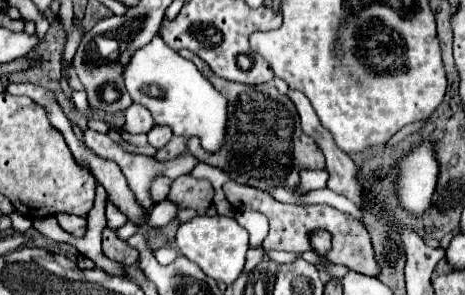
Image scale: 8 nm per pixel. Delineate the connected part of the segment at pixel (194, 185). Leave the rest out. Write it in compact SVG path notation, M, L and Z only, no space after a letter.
M179 176L173 180L167 200L177 204L179 208L191 208L203 214L213 200L213 186L207 180L199 180L193 176Z

